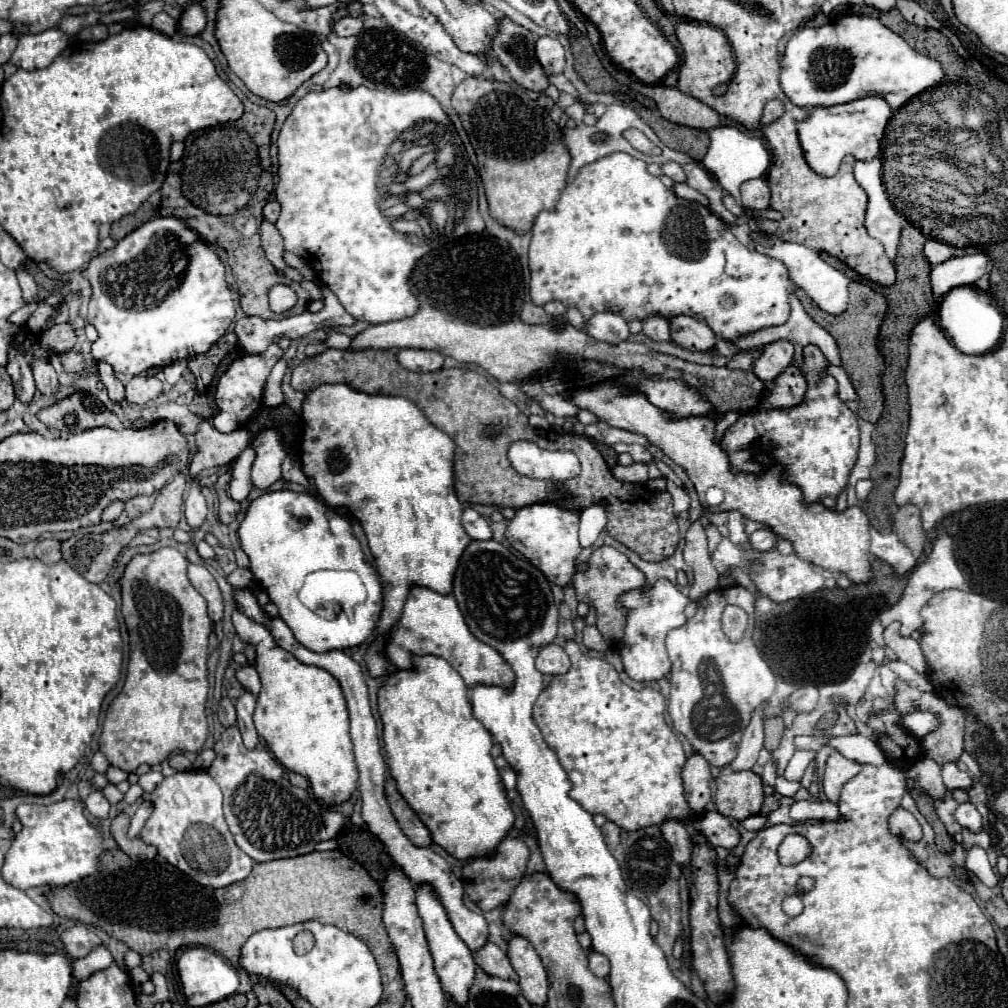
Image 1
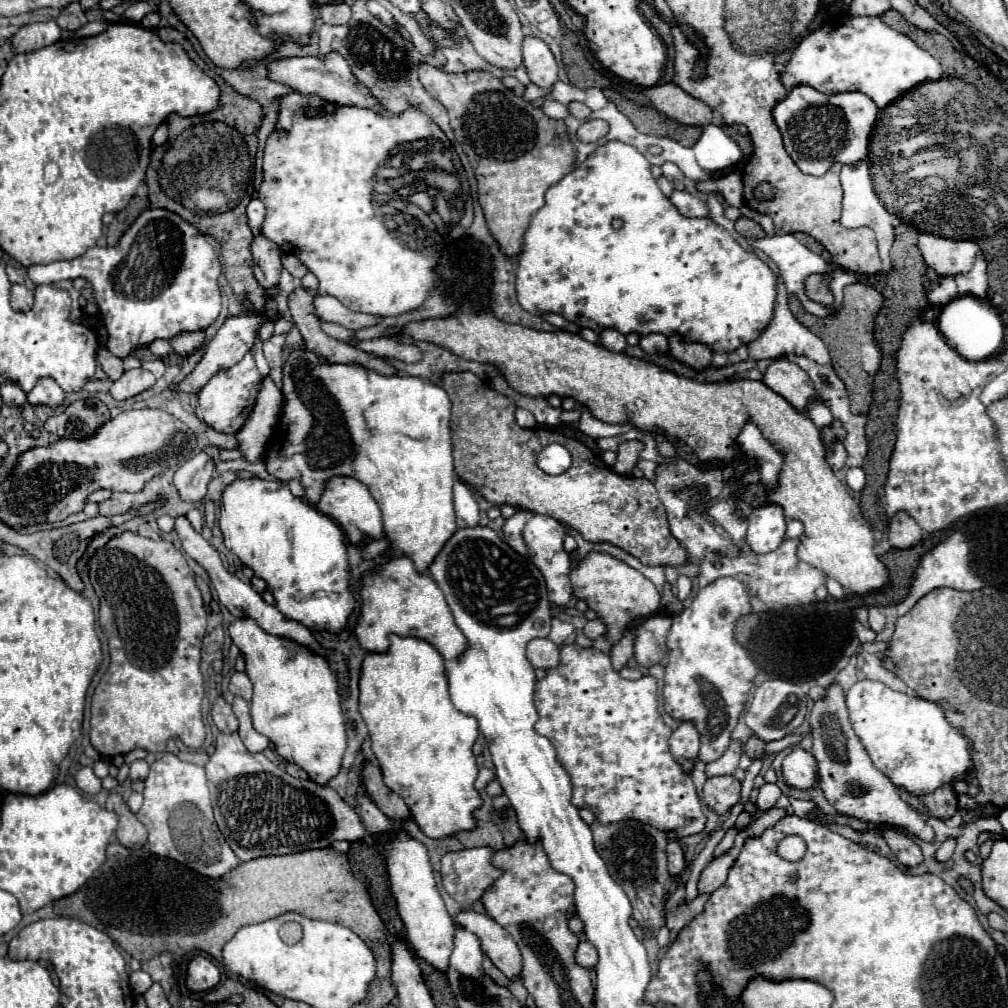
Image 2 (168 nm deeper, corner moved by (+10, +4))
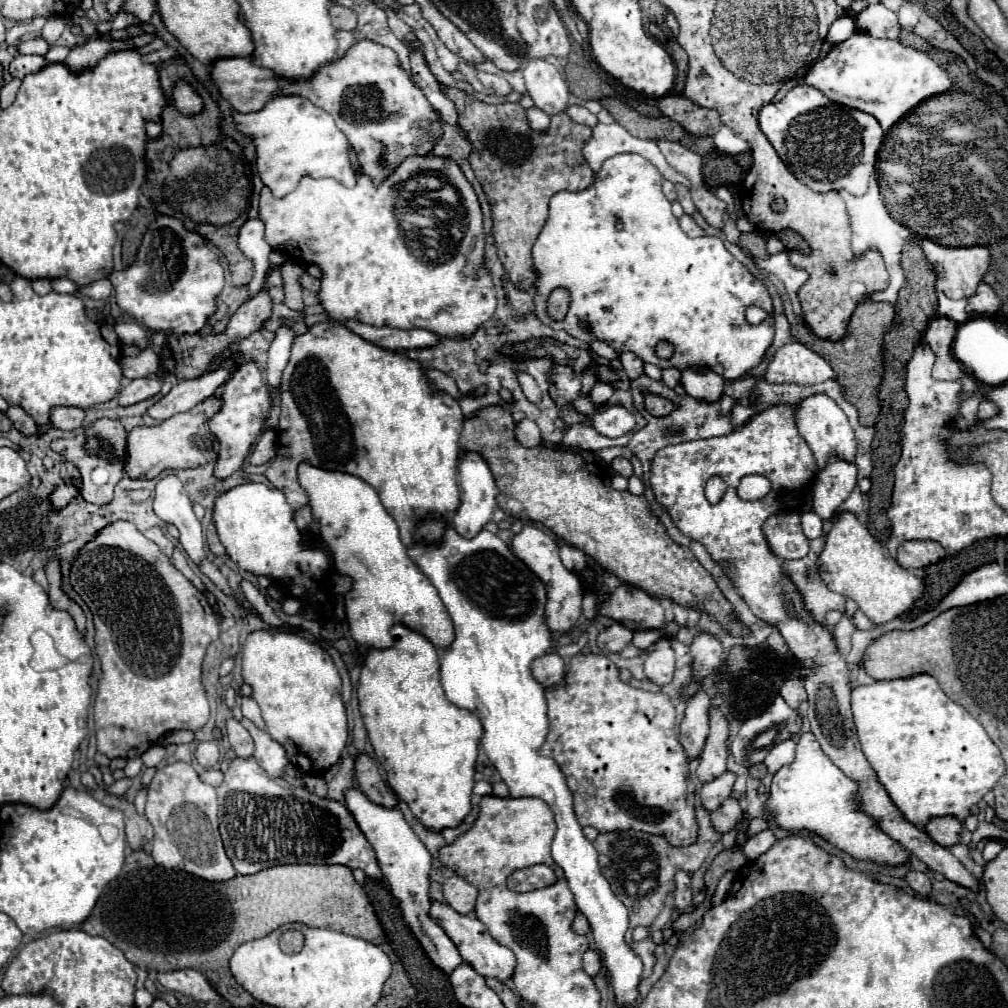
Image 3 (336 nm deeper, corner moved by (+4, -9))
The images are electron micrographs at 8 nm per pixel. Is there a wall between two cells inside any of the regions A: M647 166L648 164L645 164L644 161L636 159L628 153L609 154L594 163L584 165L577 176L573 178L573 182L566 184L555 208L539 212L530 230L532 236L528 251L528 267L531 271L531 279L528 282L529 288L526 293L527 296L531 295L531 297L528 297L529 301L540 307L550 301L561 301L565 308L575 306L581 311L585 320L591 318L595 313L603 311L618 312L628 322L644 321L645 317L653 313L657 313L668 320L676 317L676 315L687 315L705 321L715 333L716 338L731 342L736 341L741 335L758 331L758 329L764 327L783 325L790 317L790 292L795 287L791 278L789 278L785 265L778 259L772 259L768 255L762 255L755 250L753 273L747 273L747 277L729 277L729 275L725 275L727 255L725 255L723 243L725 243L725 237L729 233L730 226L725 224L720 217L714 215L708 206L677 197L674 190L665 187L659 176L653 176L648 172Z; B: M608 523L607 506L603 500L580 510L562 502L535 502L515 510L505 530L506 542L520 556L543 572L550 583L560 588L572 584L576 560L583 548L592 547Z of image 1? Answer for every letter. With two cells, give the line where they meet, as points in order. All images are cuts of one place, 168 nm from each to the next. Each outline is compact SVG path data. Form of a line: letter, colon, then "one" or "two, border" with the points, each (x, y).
A: one
B: two, border (581, 510), (577, 536), (579, 542), (584, 547)

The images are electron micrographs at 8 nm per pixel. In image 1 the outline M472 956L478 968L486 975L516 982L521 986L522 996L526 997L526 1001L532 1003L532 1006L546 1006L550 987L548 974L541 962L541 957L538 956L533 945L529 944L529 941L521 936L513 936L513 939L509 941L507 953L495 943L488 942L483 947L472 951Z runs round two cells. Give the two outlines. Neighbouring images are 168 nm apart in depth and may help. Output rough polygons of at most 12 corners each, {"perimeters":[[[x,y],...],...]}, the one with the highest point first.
{"perimeters":[[[513,936],[507,954],[522,996],[546,1006],[548,974],[533,945]],[[495,943],[472,951],[486,975],[518,982],[508,954]]]}

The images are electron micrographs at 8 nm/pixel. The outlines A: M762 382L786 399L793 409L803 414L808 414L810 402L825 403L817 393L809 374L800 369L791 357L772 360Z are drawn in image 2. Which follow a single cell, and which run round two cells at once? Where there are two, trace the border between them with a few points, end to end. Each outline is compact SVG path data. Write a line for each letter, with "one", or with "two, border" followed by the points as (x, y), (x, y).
A: one

